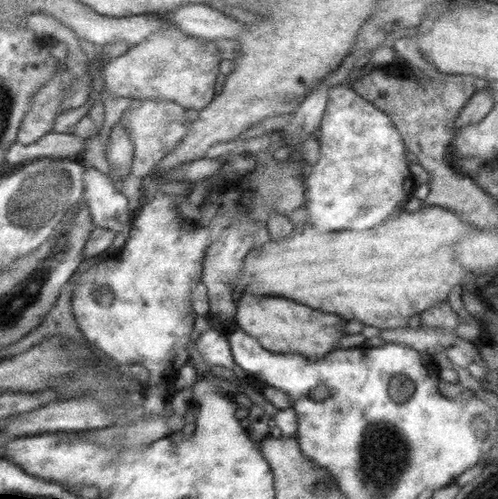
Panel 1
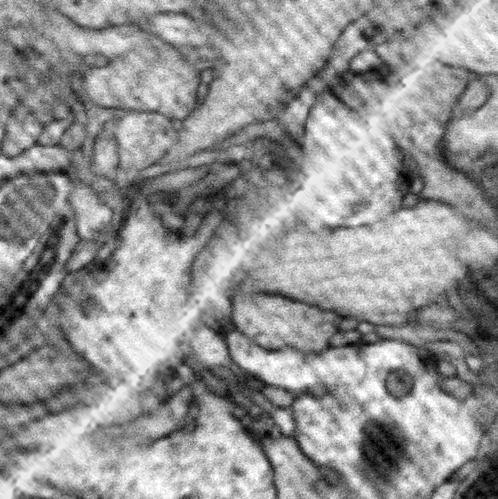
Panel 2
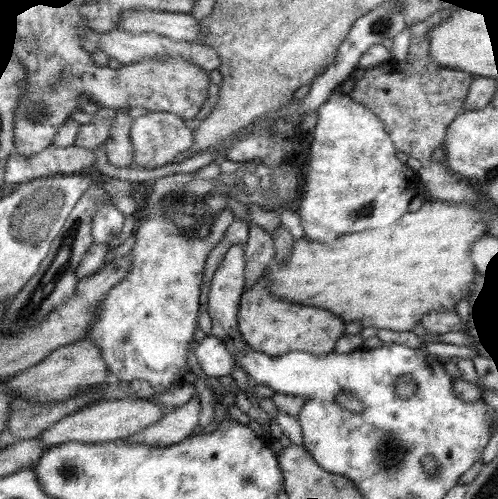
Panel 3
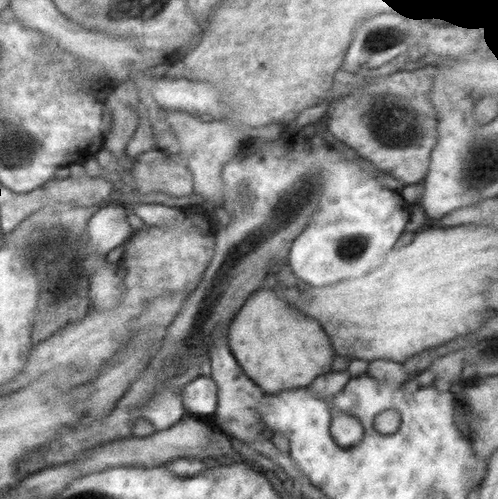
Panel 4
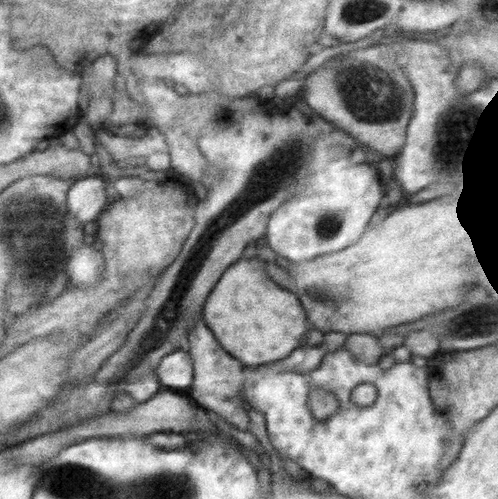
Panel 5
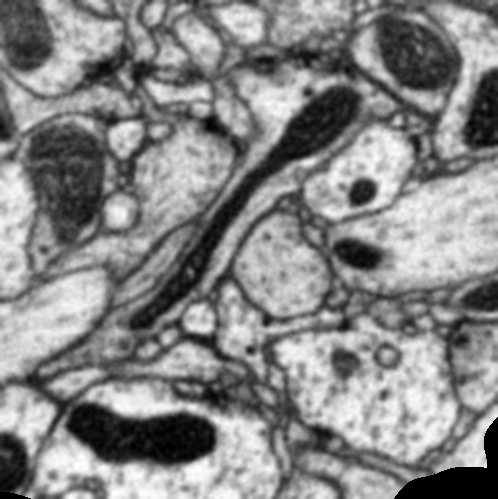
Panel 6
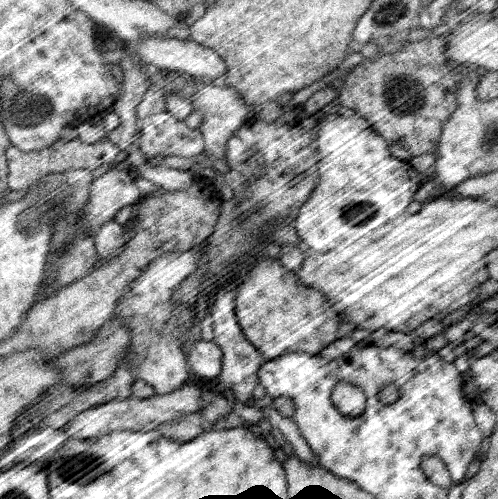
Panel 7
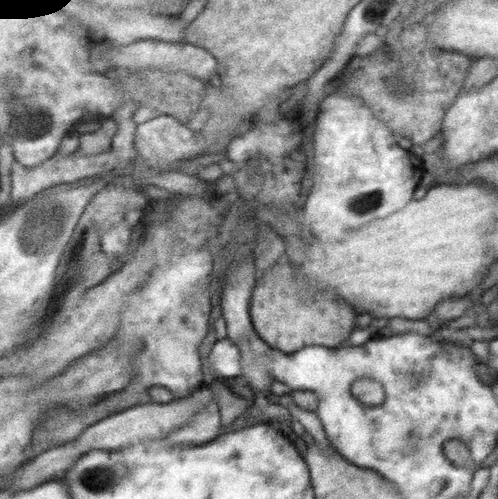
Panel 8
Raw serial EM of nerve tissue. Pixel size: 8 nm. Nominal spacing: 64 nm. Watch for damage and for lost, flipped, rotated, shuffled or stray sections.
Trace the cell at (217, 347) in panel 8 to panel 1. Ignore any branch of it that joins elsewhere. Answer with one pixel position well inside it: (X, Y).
(215, 348)

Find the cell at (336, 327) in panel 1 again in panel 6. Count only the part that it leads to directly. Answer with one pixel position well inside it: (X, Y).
(283, 275)

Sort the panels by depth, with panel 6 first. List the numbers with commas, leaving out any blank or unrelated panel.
6, 5, 4, 7, 8, 3, 2, 1

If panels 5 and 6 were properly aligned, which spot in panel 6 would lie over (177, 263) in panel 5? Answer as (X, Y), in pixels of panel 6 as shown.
(210, 212)

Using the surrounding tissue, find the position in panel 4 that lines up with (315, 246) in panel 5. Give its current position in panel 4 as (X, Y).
(338, 273)

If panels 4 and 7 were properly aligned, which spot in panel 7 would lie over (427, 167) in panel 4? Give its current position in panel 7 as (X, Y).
(436, 138)

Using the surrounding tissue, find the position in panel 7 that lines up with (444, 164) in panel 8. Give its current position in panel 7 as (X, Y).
(440, 179)

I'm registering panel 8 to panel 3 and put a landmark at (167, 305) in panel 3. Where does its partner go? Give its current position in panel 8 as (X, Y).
(180, 308)

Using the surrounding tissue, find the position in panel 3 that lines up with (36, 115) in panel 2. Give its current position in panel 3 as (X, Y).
(47, 117)

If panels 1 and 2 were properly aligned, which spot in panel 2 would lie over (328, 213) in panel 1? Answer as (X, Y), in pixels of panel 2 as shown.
(322, 208)

